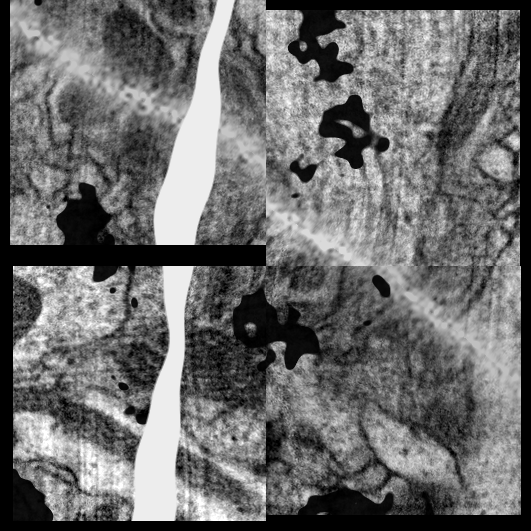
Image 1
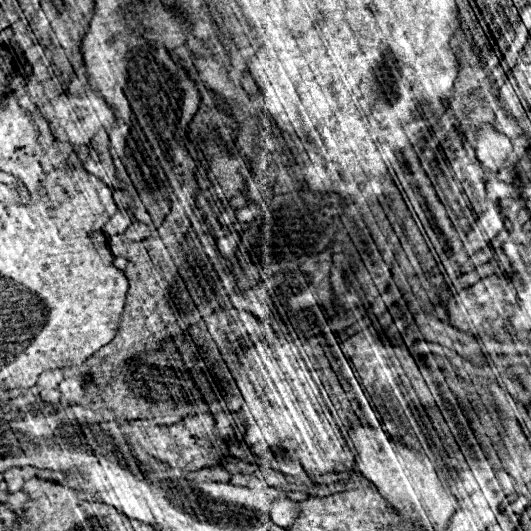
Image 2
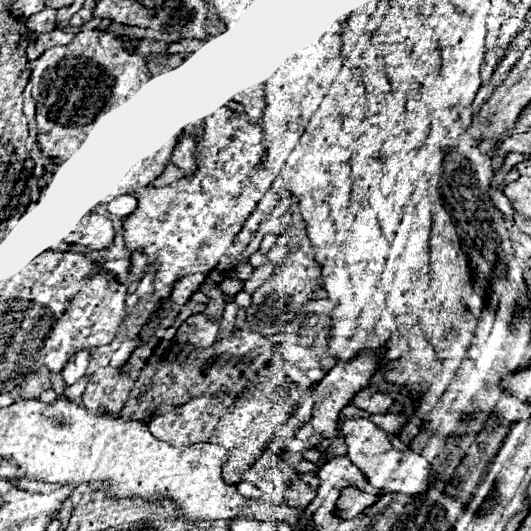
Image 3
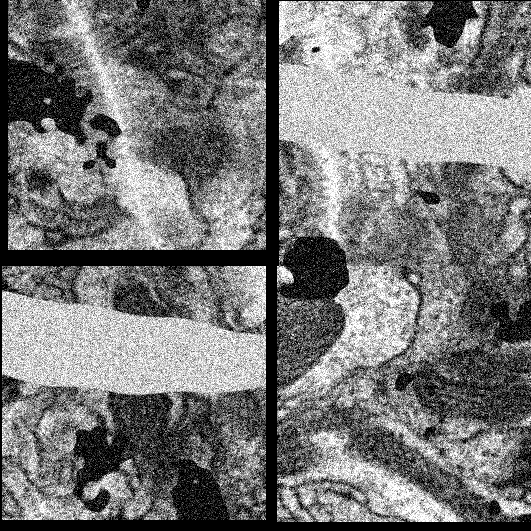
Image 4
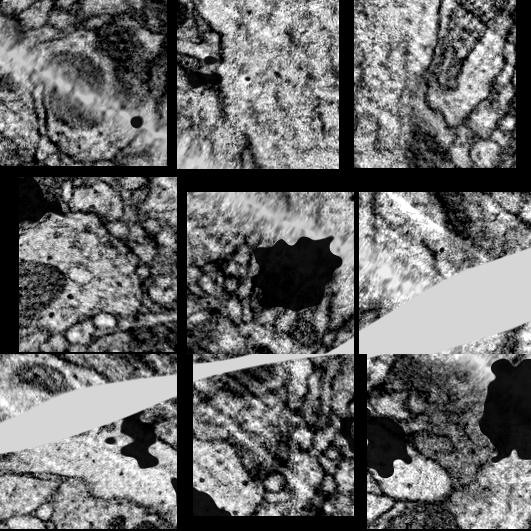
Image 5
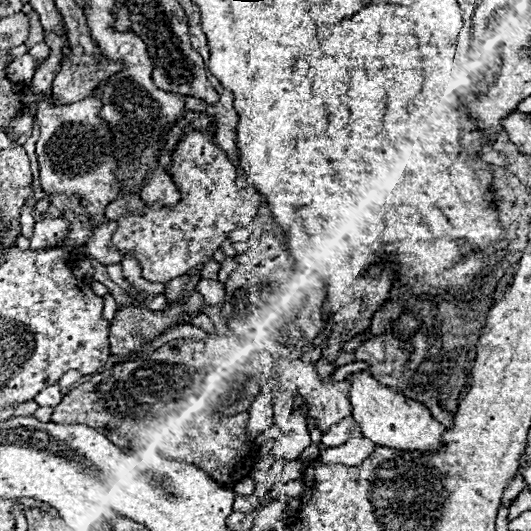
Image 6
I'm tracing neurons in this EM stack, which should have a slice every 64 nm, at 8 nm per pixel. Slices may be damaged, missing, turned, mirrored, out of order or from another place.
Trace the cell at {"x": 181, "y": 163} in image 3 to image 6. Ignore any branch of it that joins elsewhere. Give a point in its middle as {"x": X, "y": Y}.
{"x": 160, "y": 191}

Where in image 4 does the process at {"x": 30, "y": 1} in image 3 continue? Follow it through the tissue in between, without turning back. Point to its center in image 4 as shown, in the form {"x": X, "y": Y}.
{"x": 16, "y": 283}

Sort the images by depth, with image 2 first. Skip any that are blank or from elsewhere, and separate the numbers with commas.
2, 4, 1, 6, 5, 3

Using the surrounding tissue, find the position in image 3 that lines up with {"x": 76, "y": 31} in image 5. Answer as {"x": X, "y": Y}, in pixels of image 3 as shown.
{"x": 83, "y": 38}

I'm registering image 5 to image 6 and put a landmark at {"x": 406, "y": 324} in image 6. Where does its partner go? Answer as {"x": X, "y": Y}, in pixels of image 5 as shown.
{"x": 422, "y": 384}

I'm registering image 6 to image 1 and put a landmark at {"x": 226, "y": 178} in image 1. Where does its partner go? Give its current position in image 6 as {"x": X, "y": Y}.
{"x": 169, "y": 219}

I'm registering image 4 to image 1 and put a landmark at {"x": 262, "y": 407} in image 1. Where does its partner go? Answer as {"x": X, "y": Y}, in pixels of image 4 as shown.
{"x": 517, "y": 424}

